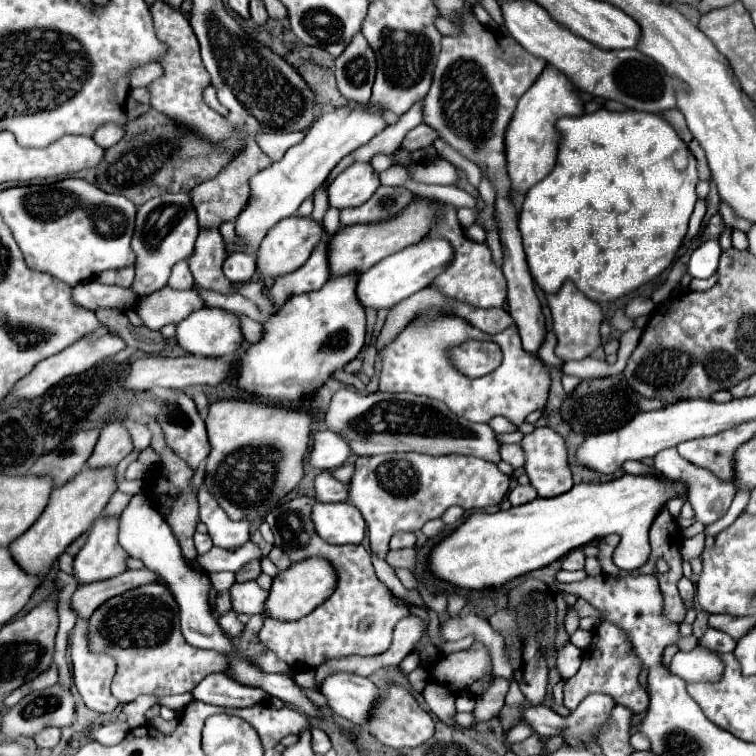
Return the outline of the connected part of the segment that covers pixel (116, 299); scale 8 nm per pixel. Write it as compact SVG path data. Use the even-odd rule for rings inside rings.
M96 279L82 281L76 287L72 287L72 301L74 301L74 305L86 307L88 311L96 311L100 307L126 311L126 309L134 307L136 299L138 297L134 295L132 289L102 285Z

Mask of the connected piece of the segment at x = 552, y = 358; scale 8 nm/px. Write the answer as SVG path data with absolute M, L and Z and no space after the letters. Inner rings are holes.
M550 331L548 333L548 337L546 337L546 343L540 347L540 351L538 351L538 357L546 363L546 365L550 365L550 367L562 367L562 359L558 359L558 355L556 355L556 351L554 351L554 347L556 347L556 343L558 343L558 339L556 339L556 335Z

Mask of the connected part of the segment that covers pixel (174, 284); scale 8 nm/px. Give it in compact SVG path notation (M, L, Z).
M188 259L176 263L174 269L172 269L172 275L170 275L168 285L172 289L190 289L192 283L194 283L194 279L192 279L192 273L188 269Z

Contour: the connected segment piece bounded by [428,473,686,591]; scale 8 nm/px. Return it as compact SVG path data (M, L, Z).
M624 473L620 479L608 483L580 483L558 497L538 497L508 511L476 511L430 549L428 571L432 577L462 589L496 589L558 561L572 549L612 533L622 537L613 554L615 565L624 571L634 571L648 561L648 529L656 513L676 495L686 495L682 483Z

